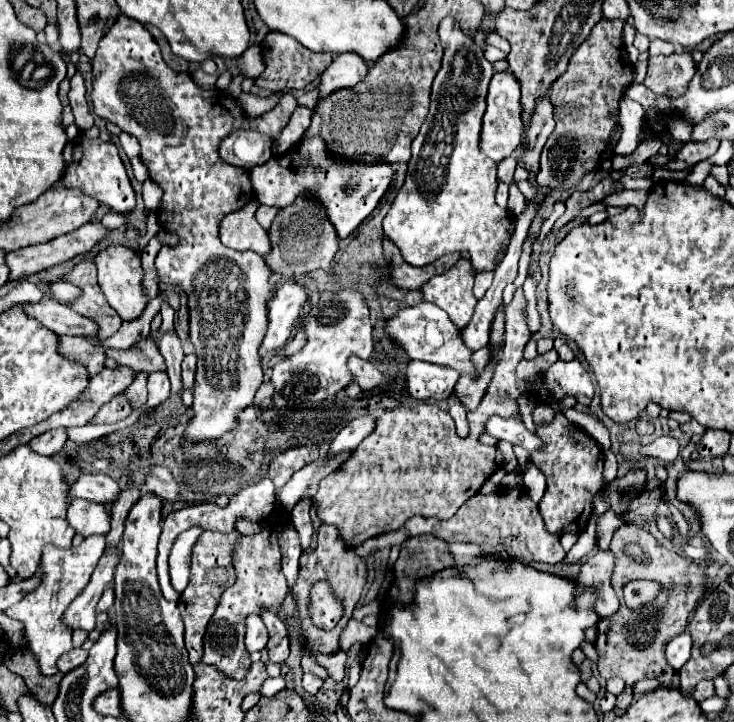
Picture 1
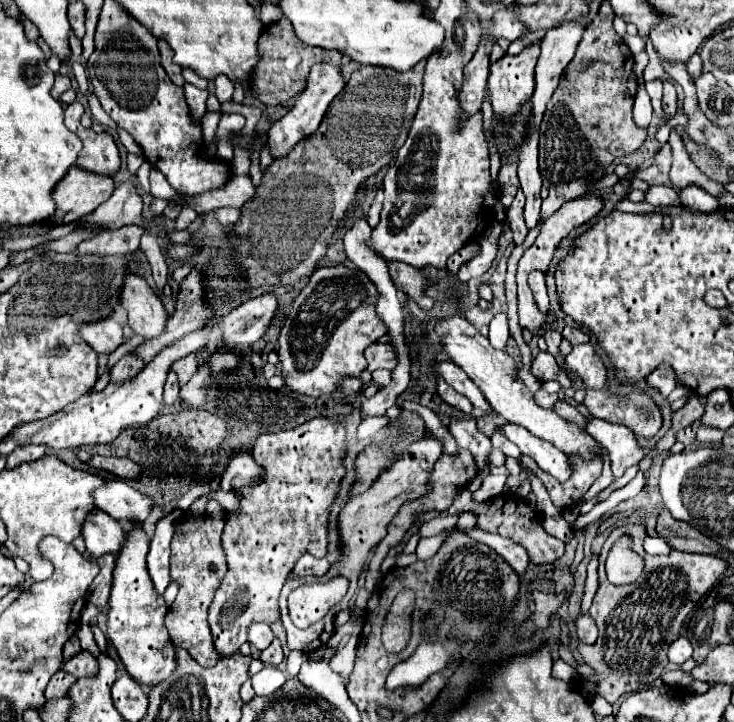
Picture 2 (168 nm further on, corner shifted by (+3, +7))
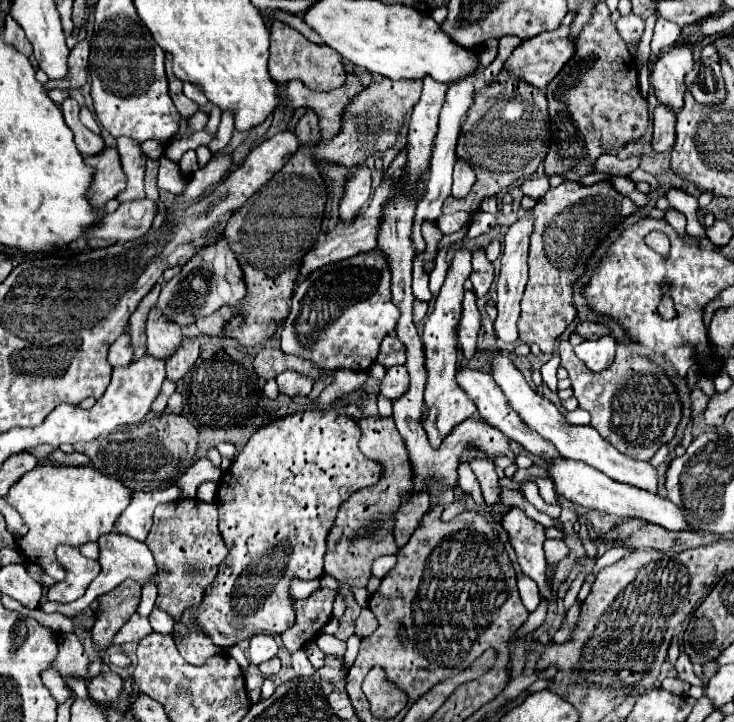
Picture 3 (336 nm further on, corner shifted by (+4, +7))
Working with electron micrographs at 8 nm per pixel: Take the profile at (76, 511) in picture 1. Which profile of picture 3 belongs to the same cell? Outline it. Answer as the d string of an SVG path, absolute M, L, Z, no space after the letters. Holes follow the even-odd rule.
M110 532L110 534L100 536L98 546L100 546L100 566L102 566L102 570L100 570L100 574L90 582L86 594L84 594L80 600L70 602L70 604L58 604L58 602L46 601L40 603L39 608L42 608L44 612L60 612L60 614L64 614L64 616L68 616L68 618L74 618L74 616L80 616L80 614L92 604L94 598L98 598L98 596L110 592L112 588L116 588L118 584L122 584L122 582L128 580L128 578L130 578L130 580L136 580L136 582L140 582L140 584L146 584L146 582L156 580L158 568L156 568L156 562L154 562L154 556L152 556L150 548L148 548L144 542L132 540L132 538L128 538L128 536L124 536L124 534L118 534L118 532Z

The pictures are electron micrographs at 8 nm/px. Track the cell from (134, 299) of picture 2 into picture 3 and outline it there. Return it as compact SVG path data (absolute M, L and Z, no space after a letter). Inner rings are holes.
M152 308L148 316L148 326L146 326L146 336L148 336L148 354L168 360L180 346L182 342L182 330L178 324L168 322L160 308Z

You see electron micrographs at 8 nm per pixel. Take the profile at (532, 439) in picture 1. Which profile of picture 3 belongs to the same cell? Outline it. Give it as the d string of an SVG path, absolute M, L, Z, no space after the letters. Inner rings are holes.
M566 458L556 460L550 466L550 476L554 480L558 494L562 494L564 498L580 504L586 510L598 510L602 514L614 514L618 518L640 518L644 522L658 524L658 526L672 530L672 532L696 532L696 530L692 530L692 526L686 524L686 520L684 520L680 508L676 508L676 504L672 504L666 498L660 498L656 494L642 492L636 486L610 480L608 476L604 476L602 472L598 472L596 468L592 468L584 462L566 460Z

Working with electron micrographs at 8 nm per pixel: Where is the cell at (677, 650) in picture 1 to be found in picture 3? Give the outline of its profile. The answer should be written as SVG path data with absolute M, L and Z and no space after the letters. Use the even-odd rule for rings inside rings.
M684 652L680 654L680 658L678 658L678 662L676 662L676 672L678 672L678 678L680 678L682 682L688 682L691 686L703 686L702 681L694 674L694 668L692 668L690 658L688 658Z

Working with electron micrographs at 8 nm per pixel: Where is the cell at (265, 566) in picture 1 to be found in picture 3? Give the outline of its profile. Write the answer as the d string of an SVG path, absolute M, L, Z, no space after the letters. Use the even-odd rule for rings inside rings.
M304 410L304 412L294 412L292 416L284 416L284 420L276 420L276 424L268 424L260 430L254 432L254 436L248 440L248 444L242 448L242 452L234 458L234 462L230 464L230 468L222 474L220 484L218 484L218 512L220 512L220 534L228 546L228 556L222 560L218 574L214 578L214 582L204 590L204 600L196 606L196 608L188 608L184 610L180 622L196 622L200 626L200 630L220 648L228 648L238 644L240 640L252 638L260 632L268 632L268 634L282 634L284 630L288 630L294 624L294 598L290 596L290 582L296 578L300 580L312 580L312 578L320 578L322 572L322 564L324 564L324 554L326 554L326 536L332 530L332 524L336 520L336 514L340 510L340 506L358 490L368 488L368 486L376 486L380 482L382 476L382 466L378 460L372 460L368 456L364 456L358 448L358 440L360 440L360 426L358 422L354 422L350 416L346 416L344 412L338 410Z

